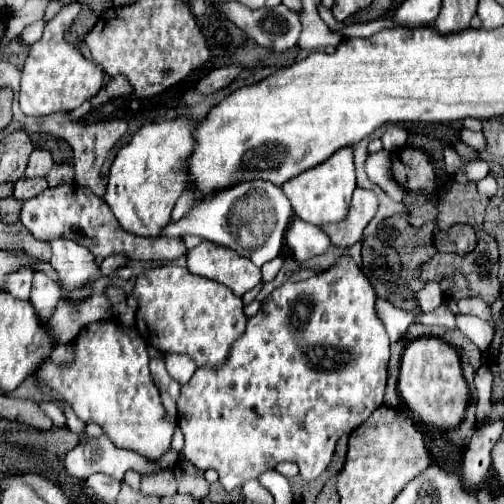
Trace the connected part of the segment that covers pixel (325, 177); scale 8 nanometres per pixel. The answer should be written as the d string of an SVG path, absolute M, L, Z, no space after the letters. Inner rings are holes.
M344 147L344 149L336 151L324 163L288 179L288 183L284 183L282 189L284 189L286 197L290 199L294 215L298 219L320 225L320 227L326 223L340 223L340 219L348 217L348 207L352 201L352 193L356 189L352 149Z

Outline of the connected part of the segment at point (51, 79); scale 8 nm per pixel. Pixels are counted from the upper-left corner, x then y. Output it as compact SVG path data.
M78 1L64 5L64 9L52 21L46 23L42 39L30 47L30 55L22 69L20 91L20 109L26 115L40 117L56 111L72 111L100 91L104 83L102 69L96 67L96 63L88 61L76 45L64 39L64 31L76 19L83 6L84 4Z

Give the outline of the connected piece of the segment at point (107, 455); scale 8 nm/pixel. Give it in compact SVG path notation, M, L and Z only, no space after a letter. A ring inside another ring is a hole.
M102 435L102 437L86 437L86 439L82 439L72 451L68 451L66 457L64 457L64 469L66 469L68 475L72 475L72 477L76 477L76 479L88 479L92 473L98 473L98 471L100 471L100 473L106 473L106 475L114 477L116 481L122 481L124 471L128 471L128 469L134 469L134 471L138 471L140 475L152 473L152 471L158 473L158 471L172 469L178 459L180 459L180 453L174 451L174 449L166 451L164 455L160 455L160 459L146 459L146 457L142 457L142 455L136 453L136 451L116 447L106 435Z

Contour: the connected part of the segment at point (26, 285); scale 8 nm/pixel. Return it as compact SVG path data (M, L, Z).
M22 267L8 277L2 291L8 291L18 299L28 299L30 297L30 287L32 287L32 277L34 277L34 269Z

